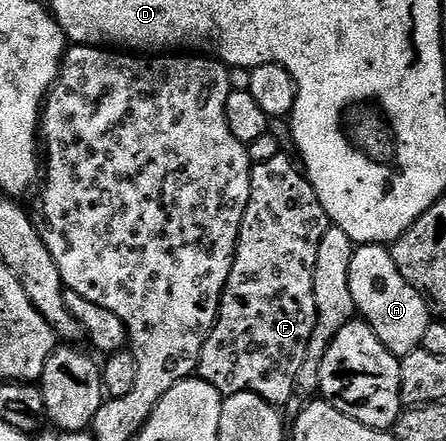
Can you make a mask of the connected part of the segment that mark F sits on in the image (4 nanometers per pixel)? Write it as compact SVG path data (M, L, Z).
M280 153L276 157L272 157L272 161L264 161L263 163L256 163L251 166L250 196L248 197L248 205L244 209L244 217L240 225L238 244L236 245L236 253L234 254L234 264L230 270L226 287L222 290L222 300L218 306L218 320L214 323L214 327L210 331L210 336L206 338L206 344L202 346L202 353L198 357L198 369L196 372L197 378L208 381L208 385L216 388L223 397L250 391L252 394L260 396L264 401L275 405L289 404L290 400L295 398L296 395L298 374L306 360L308 341L314 332L316 313L318 312L316 309L316 297L314 296L316 253L320 250L320 237L324 237L328 226L328 220L324 213L324 205L320 205L320 201L312 189L310 180L300 170L299 164L293 158L290 160L286 155L289 154Z

